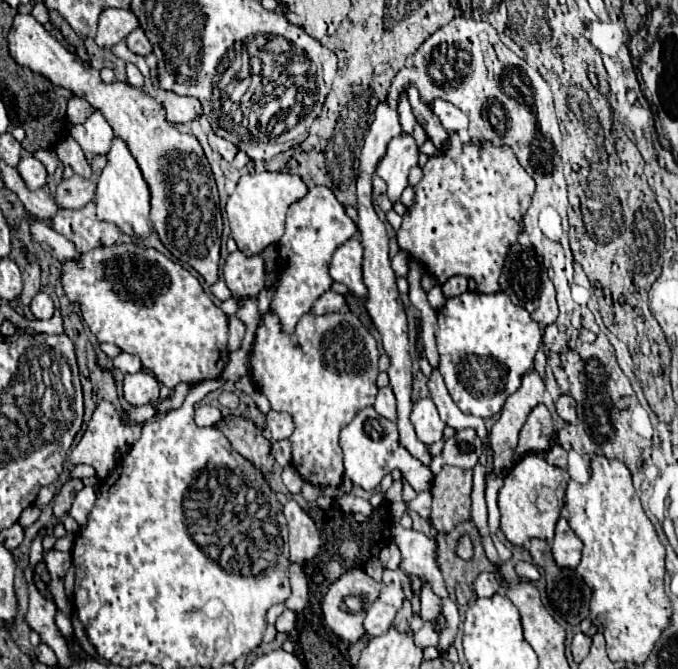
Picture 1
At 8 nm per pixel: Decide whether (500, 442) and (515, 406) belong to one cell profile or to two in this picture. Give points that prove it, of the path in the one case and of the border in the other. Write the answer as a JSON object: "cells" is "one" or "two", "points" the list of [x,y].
{"cells":"one","points":[[505,423]]}

